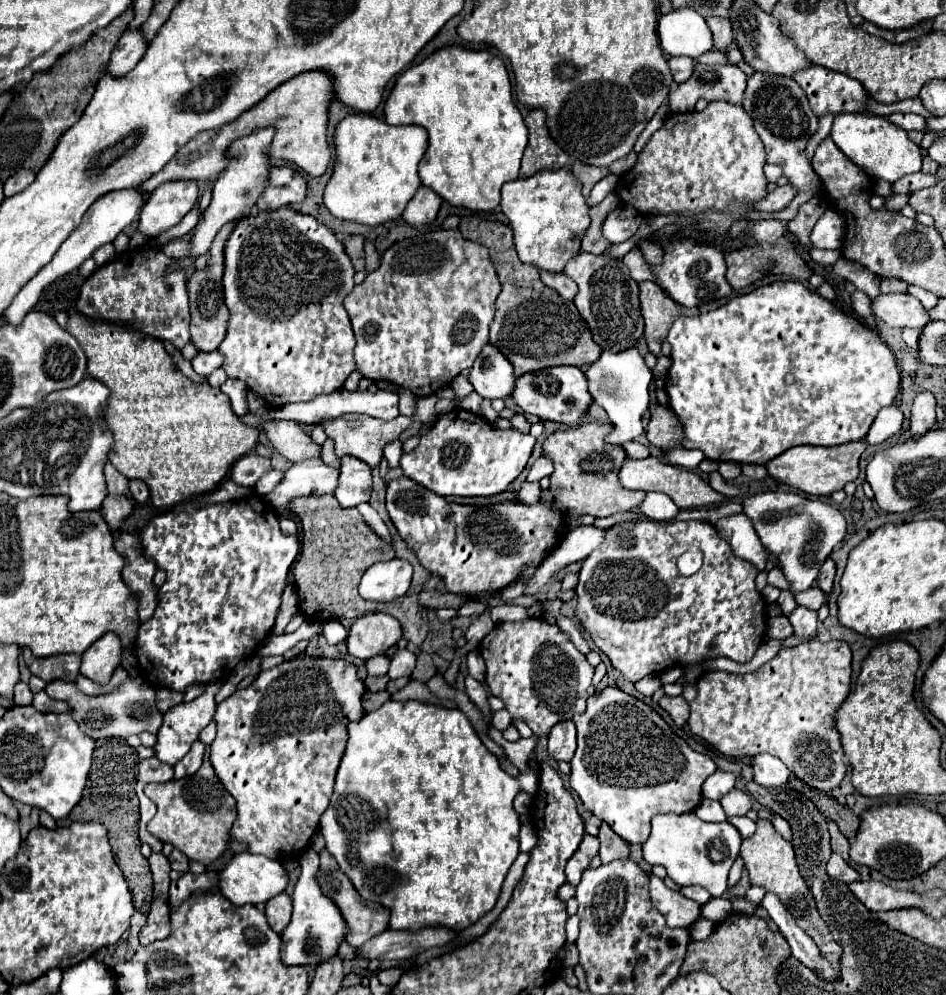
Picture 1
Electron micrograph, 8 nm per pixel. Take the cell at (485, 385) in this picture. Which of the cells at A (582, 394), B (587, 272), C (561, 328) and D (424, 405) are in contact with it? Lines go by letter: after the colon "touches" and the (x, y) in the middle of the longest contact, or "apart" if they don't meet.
A: touches (513, 385)
B: apart
C: touches (504, 357)
D: apart

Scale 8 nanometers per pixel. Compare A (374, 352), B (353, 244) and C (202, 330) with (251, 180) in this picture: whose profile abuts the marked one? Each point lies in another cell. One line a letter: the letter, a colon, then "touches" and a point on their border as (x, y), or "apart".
A: apart
B: apart
C: touches (218, 232)

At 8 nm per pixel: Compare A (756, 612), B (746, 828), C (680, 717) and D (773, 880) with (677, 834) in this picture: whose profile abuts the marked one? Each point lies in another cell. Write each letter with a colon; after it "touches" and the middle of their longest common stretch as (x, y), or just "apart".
A: apart
B: touches (735, 827)
C: apart
D: touches (739, 847)

